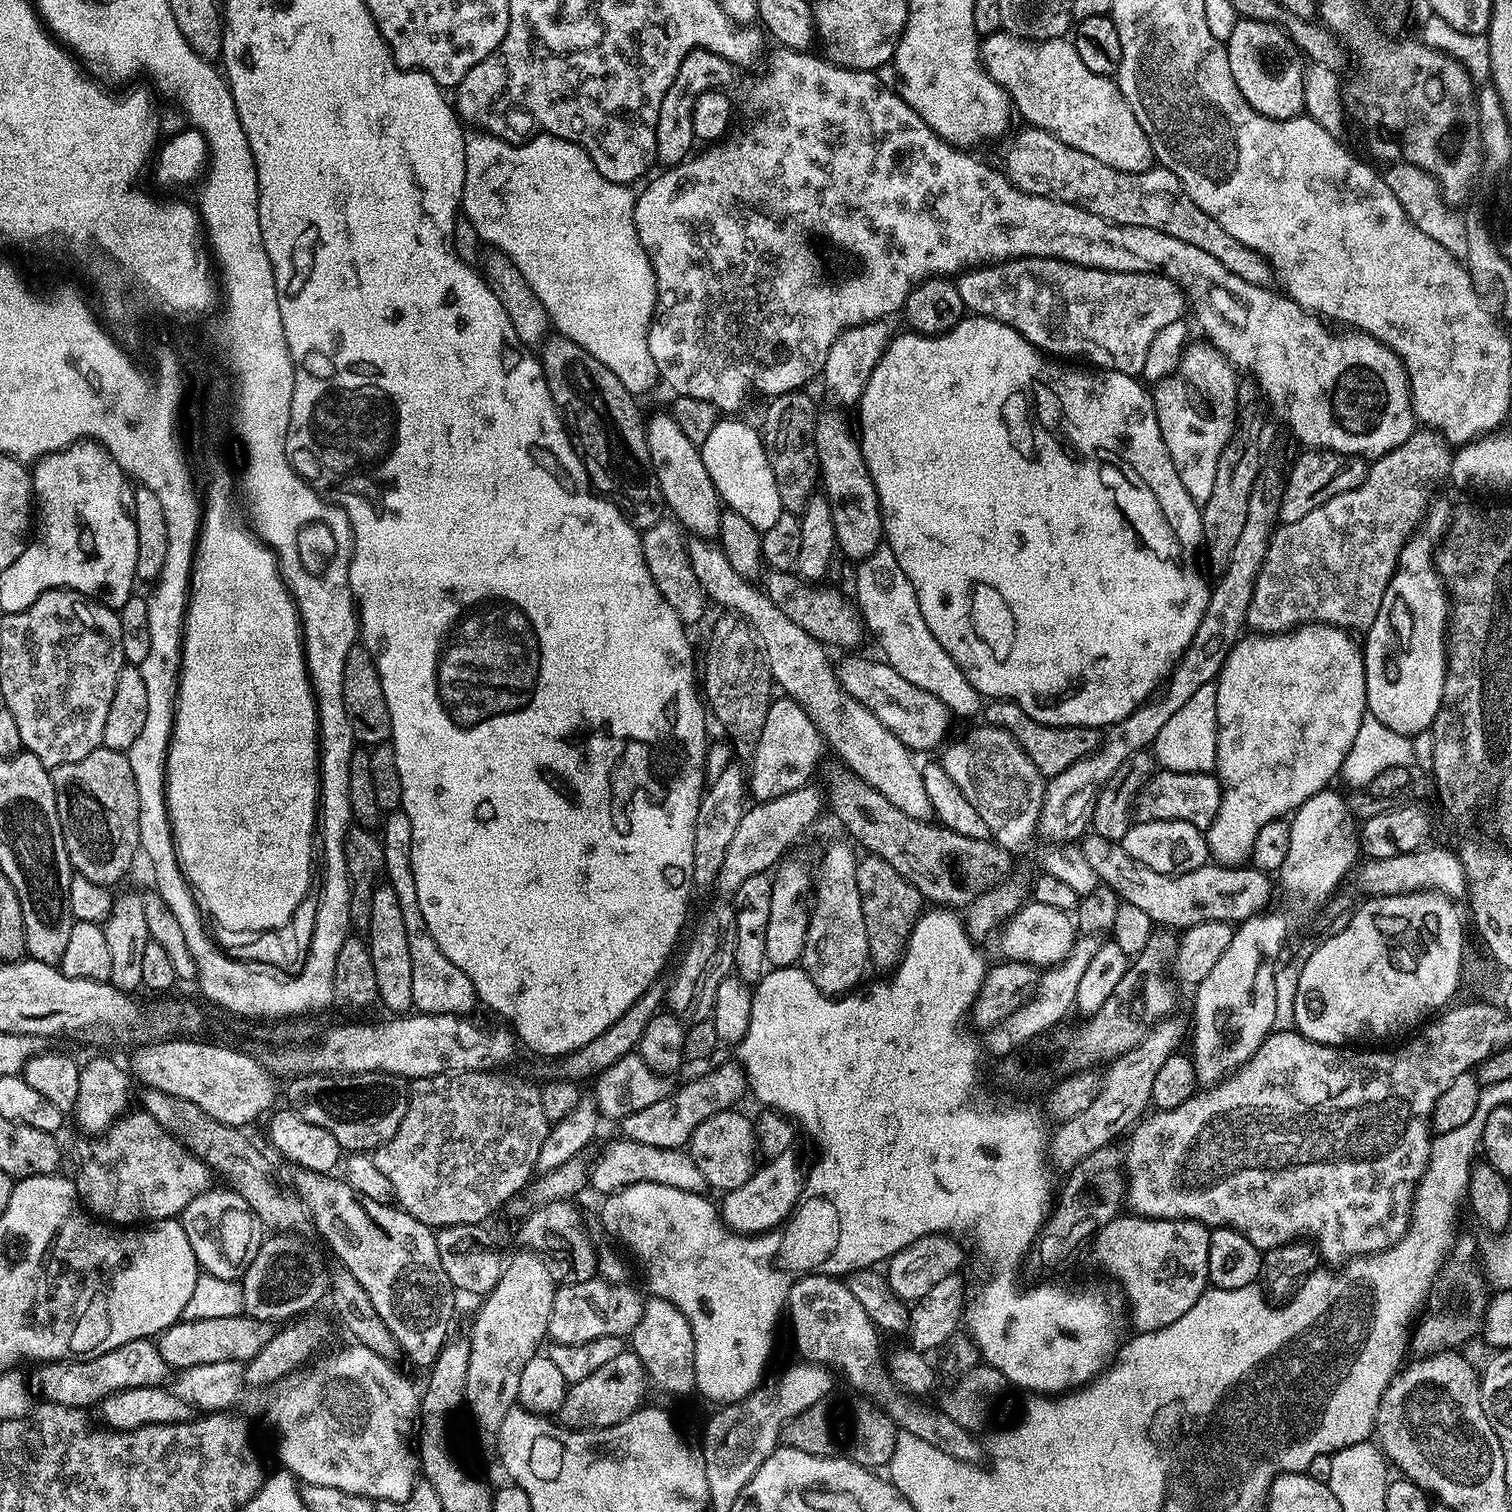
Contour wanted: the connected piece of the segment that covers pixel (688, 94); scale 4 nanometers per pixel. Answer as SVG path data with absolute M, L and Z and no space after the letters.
M705 48L694 49L682 62L680 73L674 78L670 90L666 90L666 98L662 98L662 106L658 110L658 126L656 127L656 159L661 165L671 166L689 159L693 151L694 137L692 135L692 107L707 88L713 86L728 86L732 80L733 65L726 58Z

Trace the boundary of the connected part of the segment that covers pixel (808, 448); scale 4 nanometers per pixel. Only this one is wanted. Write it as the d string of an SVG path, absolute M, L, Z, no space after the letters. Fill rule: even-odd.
M797 390L771 397L764 412L762 439L770 470L774 470L774 483L778 485L778 498L782 498L785 512L797 514L806 510L820 479L820 463L816 453L816 421L818 407L807 396L807 391Z

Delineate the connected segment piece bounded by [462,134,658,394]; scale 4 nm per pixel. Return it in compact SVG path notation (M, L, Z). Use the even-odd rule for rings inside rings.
M472 134L464 141L466 146L466 182L464 183L464 198L462 212L468 215L467 223L474 230L478 230L481 241L488 240L499 251L505 252L509 258L522 270L526 282L542 298L542 306L546 306L548 319L554 325L555 331L561 336L570 338L582 346L582 350L589 352L602 366L606 366L626 386L626 390L633 394L648 392L655 384L658 384L658 373L654 366L654 358L650 358L650 346L648 345L648 328L652 325L652 317L656 310L656 275L652 269L652 259L642 246L638 238L638 230L634 226L634 206L636 196L633 189L626 184L615 184L607 180L594 166L594 162L588 156L588 152L578 144L570 140L563 140L560 136L536 134L523 142L509 142L500 140L496 136L487 134Z

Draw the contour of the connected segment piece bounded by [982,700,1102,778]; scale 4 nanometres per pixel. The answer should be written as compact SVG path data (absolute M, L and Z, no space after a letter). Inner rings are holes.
M992 700L985 703L982 708L983 716L985 725L1006 730L1006 734L1010 734L1010 738L1014 738L1018 746L1022 746L1030 762L1034 762L1034 766L1045 778L1062 774L1062 770L1074 766L1074 762L1097 751L1102 743L1101 733L1097 729L1053 728L1051 724L1043 724L1030 718L1030 714L1026 714L1026 710L1022 710L1022 706L1018 706L1013 700Z

